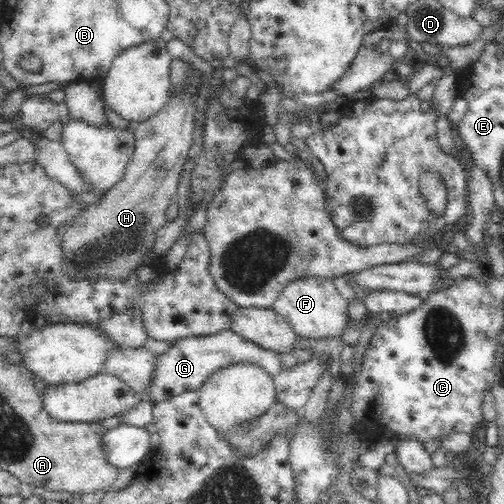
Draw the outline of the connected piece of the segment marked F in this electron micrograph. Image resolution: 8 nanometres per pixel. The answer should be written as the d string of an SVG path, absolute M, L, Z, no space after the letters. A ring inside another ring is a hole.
M302 278L286 286L271 307L294 331L294 337L306 338L316 342L323 339L343 341L346 328L352 318L348 313L348 302L339 294L332 281L320 281L318 278Z

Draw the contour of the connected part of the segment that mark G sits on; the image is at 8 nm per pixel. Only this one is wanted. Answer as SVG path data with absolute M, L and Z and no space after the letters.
M220 330L216 334L206 334L206 336L182 338L169 344L170 348L155 358L154 372L151 374L150 384L144 388L145 398L150 402L162 402L168 398L182 394L188 390L198 391L202 382L224 366L238 362L254 362L261 366L274 378L286 372L279 354L273 351L266 351L262 348L244 341L241 337L233 334L232 331Z

